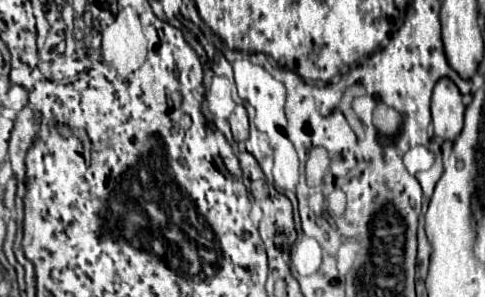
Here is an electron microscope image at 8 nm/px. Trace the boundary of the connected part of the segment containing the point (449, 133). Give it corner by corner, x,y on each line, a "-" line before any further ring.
439,80
431,100
435,136
445,142
455,142
463,130
464,113
465,106
457,86
451,80

